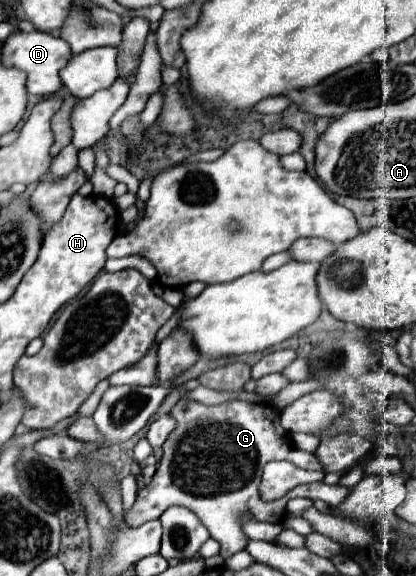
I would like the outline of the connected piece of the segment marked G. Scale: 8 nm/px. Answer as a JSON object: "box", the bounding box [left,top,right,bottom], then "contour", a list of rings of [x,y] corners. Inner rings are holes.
{"box":[126,400,350,560],"contour":[[[180,400],[170,410],[170,416],[176,420],[176,428],[162,446],[164,456],[154,478],[138,492],[140,496],[136,496],[134,506],[126,514],[128,528],[138,528],[148,520],[156,520],[170,506],[186,506],[202,520],[210,536],[220,542],[220,556],[226,560],[238,550],[244,550],[248,544],[248,536],[242,532],[244,518],[254,518],[258,522],[280,522],[290,498],[302,496],[310,500],[324,500],[334,508],[350,494],[350,488],[340,484],[328,486],[324,482],[312,482],[296,486],[280,500],[260,500],[258,484],[266,462],[290,460],[306,470],[322,468],[314,454],[292,448],[286,430],[280,426],[280,412],[276,408],[246,400],[230,400],[218,406]]]}

